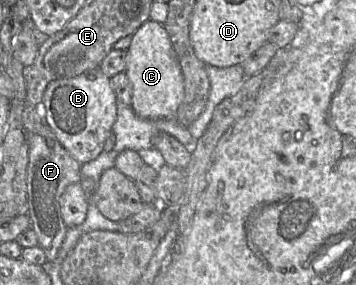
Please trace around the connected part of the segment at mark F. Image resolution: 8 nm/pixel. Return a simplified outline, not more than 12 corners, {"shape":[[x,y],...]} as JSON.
{"shape":[[47,124],[27,133],[28,215],[54,261],[68,228],[60,199],[82,164]]}

